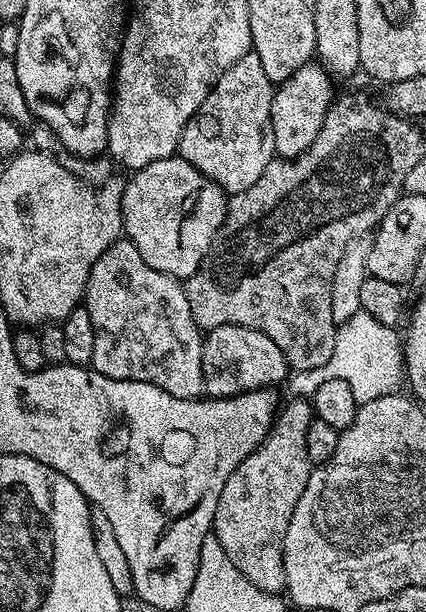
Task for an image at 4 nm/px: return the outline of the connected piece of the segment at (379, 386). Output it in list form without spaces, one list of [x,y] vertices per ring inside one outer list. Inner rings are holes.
[[[360,311],[345,323],[338,325],[333,346],[333,358],[313,374],[318,382],[341,378],[353,386],[353,398],[358,404],[373,402],[373,398],[394,396],[405,384],[405,344],[396,329],[377,322]]]

